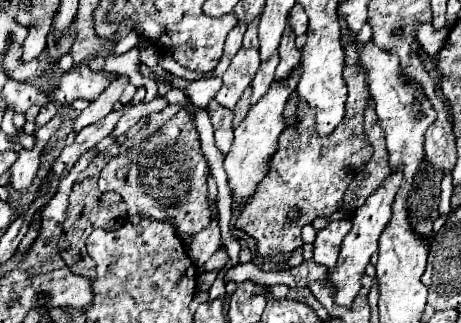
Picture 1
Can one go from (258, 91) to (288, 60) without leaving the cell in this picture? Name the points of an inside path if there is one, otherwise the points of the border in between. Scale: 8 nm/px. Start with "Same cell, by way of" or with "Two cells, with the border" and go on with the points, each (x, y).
Two cells, with the border (273, 82), (275, 71), (279, 64), (279, 54), (277, 53)

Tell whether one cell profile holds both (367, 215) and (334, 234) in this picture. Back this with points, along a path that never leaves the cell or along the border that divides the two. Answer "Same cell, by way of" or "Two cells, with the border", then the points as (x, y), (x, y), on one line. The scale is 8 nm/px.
Two cells, with the border (329, 271), (336, 267), (342, 240), (345, 240), (346, 234), (352, 229), (350, 218)

